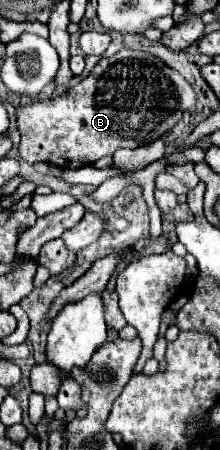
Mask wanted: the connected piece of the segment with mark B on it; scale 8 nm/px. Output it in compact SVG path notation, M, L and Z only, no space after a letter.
M122 48L110 58L100 58L90 76L70 88L66 94L18 108L16 118L22 134L18 152L20 158L28 164L48 162L56 168L76 170L104 156L112 156L118 148L138 148L142 144L150 144L150 140L156 140L158 136L168 134L182 120L184 112L188 112L194 104L196 90L180 76L180 72L150 52Z

